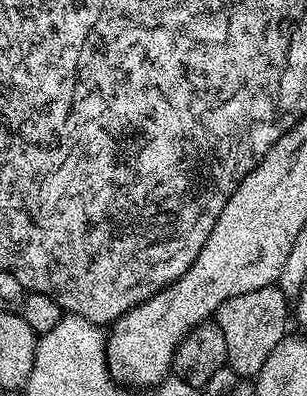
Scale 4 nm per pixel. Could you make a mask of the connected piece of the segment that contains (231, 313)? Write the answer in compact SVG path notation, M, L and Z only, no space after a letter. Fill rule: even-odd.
M279 286L250 289L250 293L238 293L217 308L214 321L226 337L227 366L236 370L237 376L255 377L260 374L266 357L286 337L284 326L290 323L290 301L280 292Z

